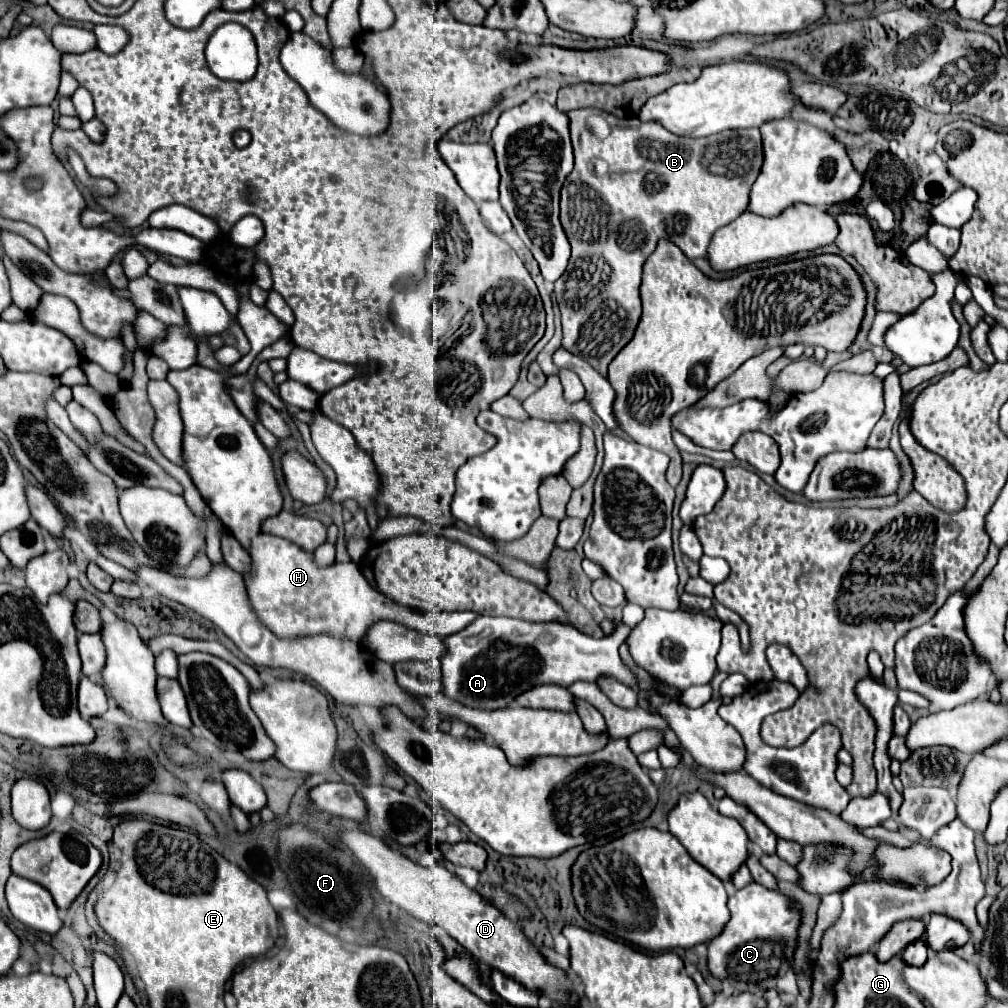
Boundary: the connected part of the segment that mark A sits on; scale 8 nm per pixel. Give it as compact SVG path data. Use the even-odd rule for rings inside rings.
M481 615L469 623L467 629L449 635L443 641L447 645L447 655L441 659L443 693L467 707L493 711L507 707L521 691L541 683L569 687L575 681L595 681L599 675L609 675L637 691L637 679L625 667L617 651L629 631L631 627L619 621L615 633L603 639L593 639L559 621L533 623Z

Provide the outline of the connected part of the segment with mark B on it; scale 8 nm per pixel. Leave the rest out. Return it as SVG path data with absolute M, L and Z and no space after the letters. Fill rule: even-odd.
M575 109L567 113L569 117L569 129L571 129L571 141L573 141L573 151L575 151L575 169L567 175L563 187L561 187L561 225L563 231L571 243L571 257L569 257L569 267L567 271L555 281L555 299L559 303L561 309L561 323L563 323L563 347L585 359L593 369L597 369L599 373L607 375L607 365L613 361L613 357L631 341L635 327L641 319L641 295L639 295L639 285L641 285L641 273L643 273L643 263L645 259L655 251L655 245L661 237L671 239L673 243L677 243L689 259L697 259L697 257L705 257L707 255L707 247L711 243L711 237L717 229L729 225L731 221L735 221L749 203L749 191L751 185L755 183L761 165L763 165L763 147L761 147L761 133L759 129L735 129L735 131L723 131L719 135L709 135L703 139L691 139L691 137L679 137L679 135L671 135L663 125L659 123L643 123L637 117L631 119L619 119L611 113L605 113L601 109ZM703 163L715 163L715 171L731 171L729 173L711 173ZM655 209L661 211L663 217L655 215Z

